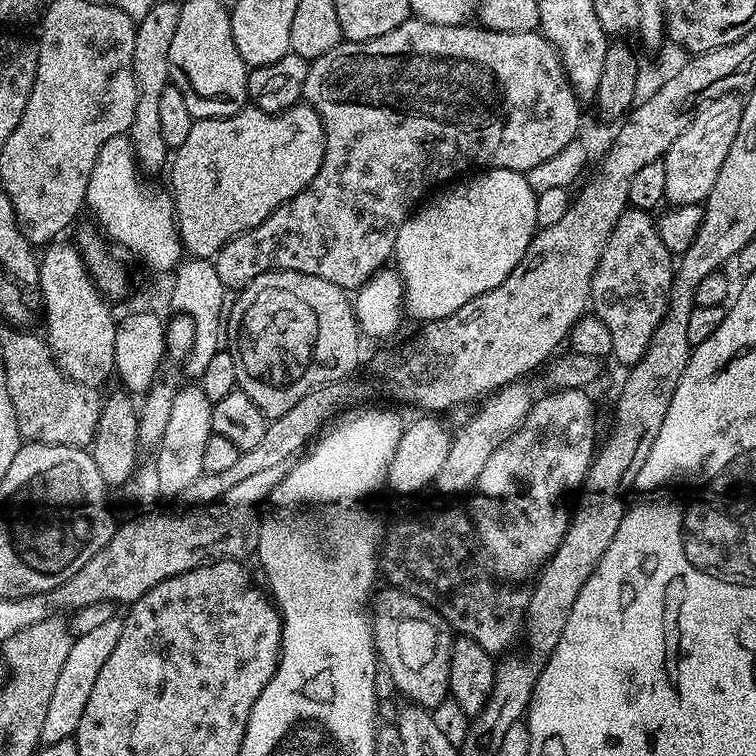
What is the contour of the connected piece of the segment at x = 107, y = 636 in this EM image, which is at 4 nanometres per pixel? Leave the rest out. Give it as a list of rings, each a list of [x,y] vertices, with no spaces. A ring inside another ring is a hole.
[[[117,618],[73,639],[70,654],[66,654],[66,662],[62,662],[62,674],[58,674],[58,682],[54,685],[54,694],[50,697],[49,708],[46,709],[46,719],[42,722],[41,745],[75,737],[78,722],[82,719],[82,710],[86,710],[90,690],[94,690],[94,682],[98,679],[98,670],[102,670],[106,658],[110,658],[114,646],[118,644],[123,625],[123,619]]]

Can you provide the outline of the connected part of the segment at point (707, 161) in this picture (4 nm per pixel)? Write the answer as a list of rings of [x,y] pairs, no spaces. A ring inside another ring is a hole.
[[[739,95],[719,96],[703,105],[693,116],[690,126],[686,126],[682,134],[678,134],[678,142],[670,146],[663,158],[666,170],[664,198],[669,205],[707,201],[718,178],[718,170],[722,170],[722,162],[726,162],[726,154],[730,154],[730,142],[734,142],[734,134],[738,134],[738,122],[742,122],[743,109],[744,100]]]

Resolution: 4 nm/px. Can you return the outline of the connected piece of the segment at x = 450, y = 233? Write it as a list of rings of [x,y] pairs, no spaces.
[[[489,168],[437,191],[431,199],[421,203],[408,220],[402,222],[396,239],[394,268],[404,284],[403,311],[419,322],[441,320],[466,306],[470,298],[478,298],[478,294],[486,294],[486,290],[494,290],[494,286],[501,284],[510,270],[522,262],[538,231],[536,193],[525,173]]]

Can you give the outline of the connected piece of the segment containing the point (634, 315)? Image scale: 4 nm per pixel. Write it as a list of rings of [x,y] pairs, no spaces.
[[[629,207],[618,218],[616,228],[610,234],[610,238],[606,242],[606,250],[602,250],[602,258],[598,262],[598,266],[594,270],[594,278],[592,279],[592,299],[590,301],[591,311],[598,318],[602,318],[602,322],[606,322],[607,328],[610,329],[610,338],[614,341],[612,347],[612,356],[618,363],[623,366],[631,366],[637,364],[642,356],[646,354],[646,350],[650,346],[650,340],[654,338],[654,330],[658,330],[658,322],[662,322],[662,318],[668,309],[668,291],[672,285],[672,277],[674,275],[674,256],[669,252],[666,244],[660,237],[657,225],[654,223],[653,217],[649,213],[644,212],[641,208]]]

